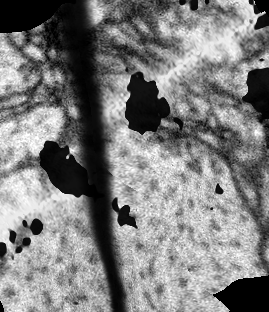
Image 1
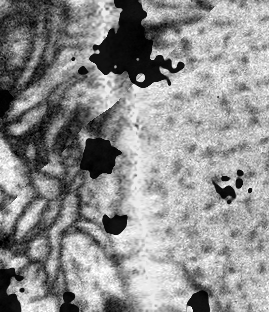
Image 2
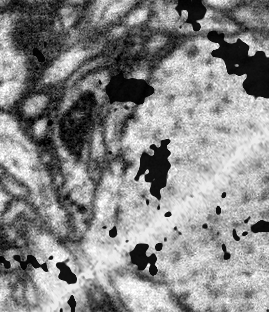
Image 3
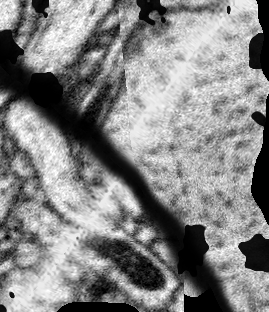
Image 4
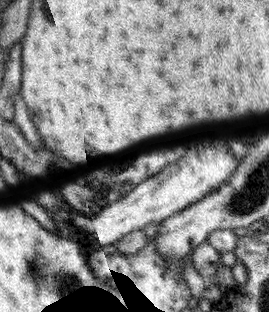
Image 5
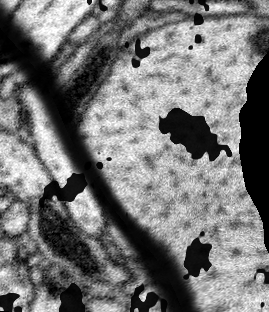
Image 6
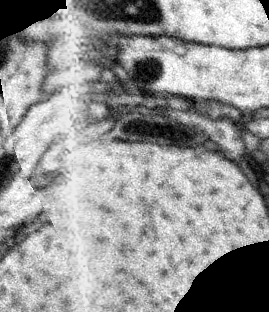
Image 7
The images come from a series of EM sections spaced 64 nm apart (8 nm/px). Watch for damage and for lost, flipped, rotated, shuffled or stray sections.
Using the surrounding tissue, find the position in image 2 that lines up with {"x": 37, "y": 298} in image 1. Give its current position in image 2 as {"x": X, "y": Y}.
{"x": 262, "y": 282}

